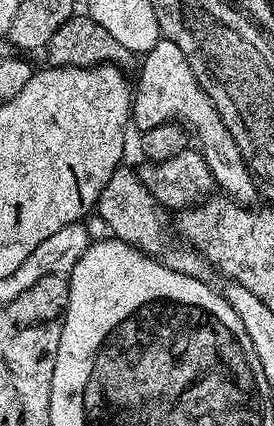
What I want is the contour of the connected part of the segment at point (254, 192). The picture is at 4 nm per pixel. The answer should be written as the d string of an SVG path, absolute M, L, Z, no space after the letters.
M162 38L149 52L143 53L139 72L140 77L134 80L131 123L135 127L137 124L140 132L148 132L159 124L196 120L196 132L204 143L204 161L212 172L215 187L231 199L245 206L251 205L251 200L258 196L258 185L248 171L243 152L236 146L236 137L224 125L214 102L202 90L190 62L186 62L186 54L182 54L174 42Z

